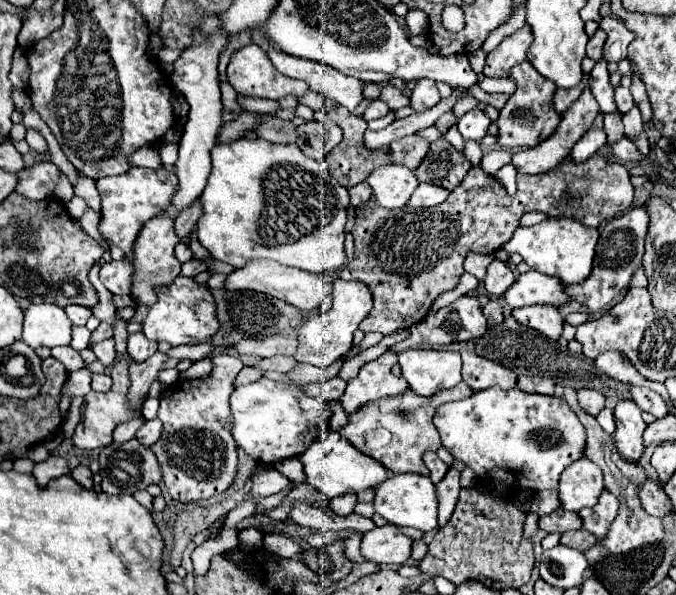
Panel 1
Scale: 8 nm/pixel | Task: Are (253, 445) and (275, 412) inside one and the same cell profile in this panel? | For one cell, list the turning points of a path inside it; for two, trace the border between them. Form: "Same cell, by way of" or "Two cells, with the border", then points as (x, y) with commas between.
Same cell, by way of (249, 442)

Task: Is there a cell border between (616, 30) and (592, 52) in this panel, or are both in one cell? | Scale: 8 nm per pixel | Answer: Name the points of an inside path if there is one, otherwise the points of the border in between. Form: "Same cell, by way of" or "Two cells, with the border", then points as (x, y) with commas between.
Two cells, with the border (600, 27), (607, 33), (607, 39), (603, 48), (602, 59)

